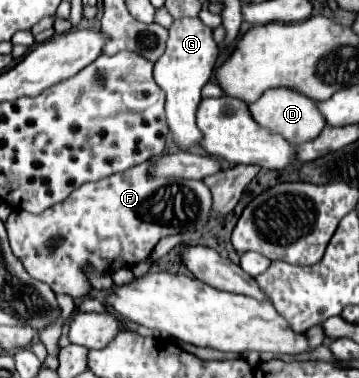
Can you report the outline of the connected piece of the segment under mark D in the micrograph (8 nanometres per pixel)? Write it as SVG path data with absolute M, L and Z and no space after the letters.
M270 88L266 90L254 104L250 104L250 114L260 126L270 130L278 130L284 138L290 138L294 144L302 144L314 140L326 126L326 118L318 110L318 102L294 88Z

